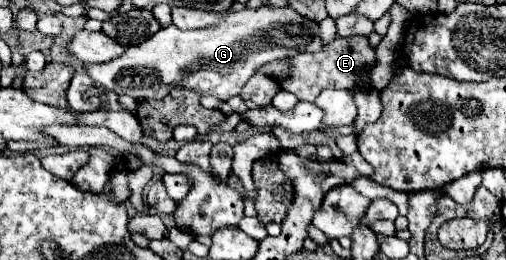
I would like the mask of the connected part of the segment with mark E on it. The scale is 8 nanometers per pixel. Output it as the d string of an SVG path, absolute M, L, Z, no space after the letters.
M337 37L331 45L327 45L319 53L301 53L293 59L281 59L267 63L259 69L259 73L269 75L281 83L281 87L289 93L293 93L299 101L313 103L315 97L323 89L353 89L357 85L369 83L369 63L375 63L375 49L367 45L365 37L353 37L353 39L341 39Z

